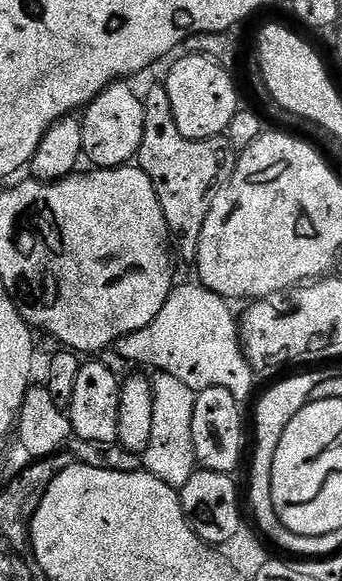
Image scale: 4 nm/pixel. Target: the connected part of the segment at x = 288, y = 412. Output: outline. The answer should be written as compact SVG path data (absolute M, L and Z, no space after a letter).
M313 371L311 373L301 373L293 377L281 380L271 389L267 390L263 397L258 401L255 409L253 423L253 445L256 445L253 453L253 463L251 465L251 479L249 481L249 503L255 519L254 524L258 530L263 531L264 538L271 544L275 540L273 528L279 531L290 533L282 523L280 516L277 515L276 507L273 505L272 477L273 460L277 455L278 444L285 435L285 428L289 427L289 422L297 415L297 412L304 409L314 395L320 390L322 384L326 381L326 372Z

